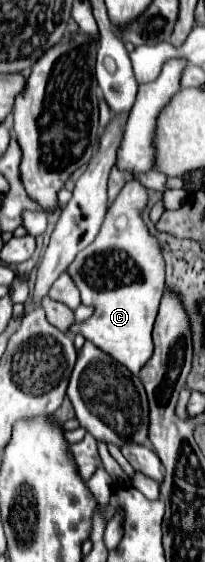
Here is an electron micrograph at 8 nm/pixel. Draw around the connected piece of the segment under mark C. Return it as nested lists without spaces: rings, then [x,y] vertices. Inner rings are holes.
[[[126,182],[124,188],[118,192],[116,200],[112,202],[106,220],[102,224],[102,230],[98,232],[98,238],[82,252],[78,252],[76,260],[68,266],[68,274],[76,282],[80,290],[82,304],[90,304],[96,308],[96,312],[84,320],[82,324],[74,324],[70,328],[70,336],[82,334],[86,340],[94,342],[100,350],[106,350],[114,360],[122,362],[130,372],[138,374],[146,362],[154,354],[154,340],[152,340],[152,328],[158,316],[160,298],[166,284],[166,262],[162,256],[160,242],[154,234],[150,234],[142,212],[148,204],[148,188],[140,182]]]

